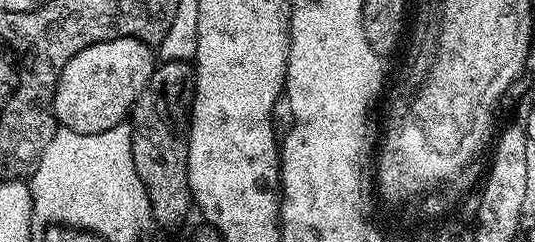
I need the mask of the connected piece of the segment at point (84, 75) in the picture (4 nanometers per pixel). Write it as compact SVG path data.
M121 37L84 47L64 67L54 92L54 120L63 129L92 135L117 127L129 118L140 91L152 79L156 53L139 37Z

